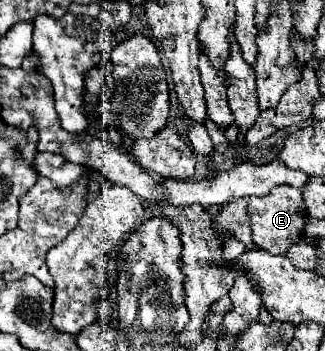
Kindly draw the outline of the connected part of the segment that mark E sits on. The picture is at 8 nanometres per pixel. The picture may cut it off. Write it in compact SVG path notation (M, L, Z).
M289 185L273 187L267 197L251 197L249 205L247 205L247 213L251 219L253 243L257 243L261 249L265 249L273 255L285 255L289 251L289 247L299 243L303 237L303 227L307 221L305 203L303 203L301 191L297 191Z

